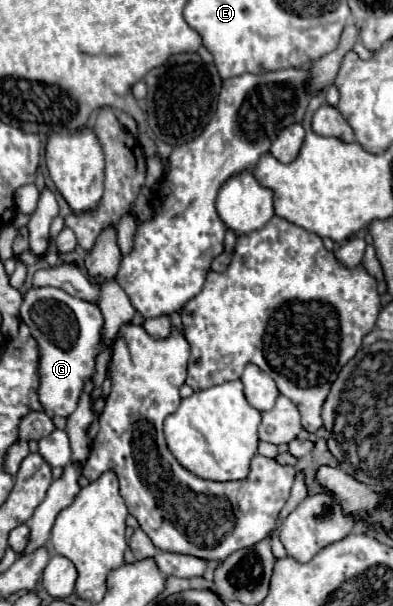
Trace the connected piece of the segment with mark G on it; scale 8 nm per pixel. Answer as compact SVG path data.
M29 287L23 303L21 303L21 319L29 325L31 335L37 339L39 349L41 349L41 359L39 359L39 377L41 377L41 387L39 387L39 399L45 407L45 413L49 417L69 417L77 409L77 401L83 389L83 381L95 373L95 357L99 353L99 341L101 341L101 329L103 329L103 315L97 305L81 301L65 293L63 289L55 287Z

